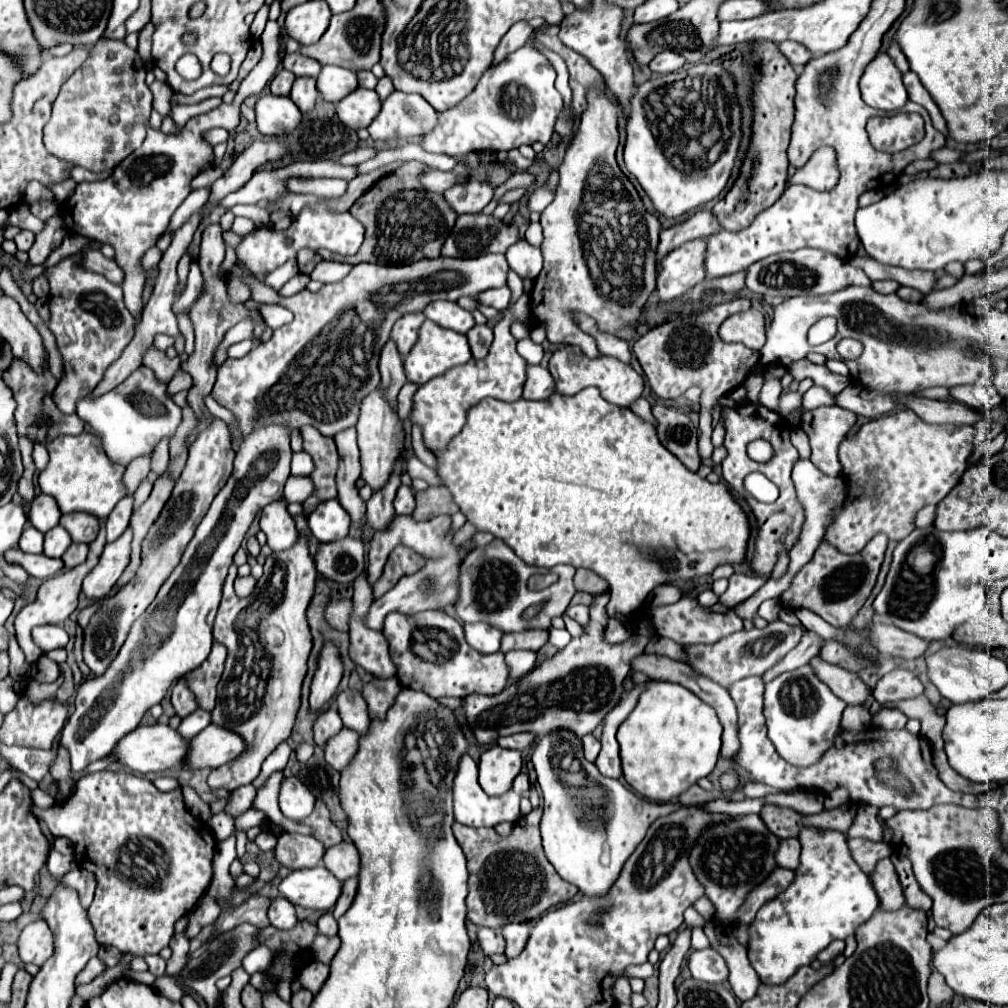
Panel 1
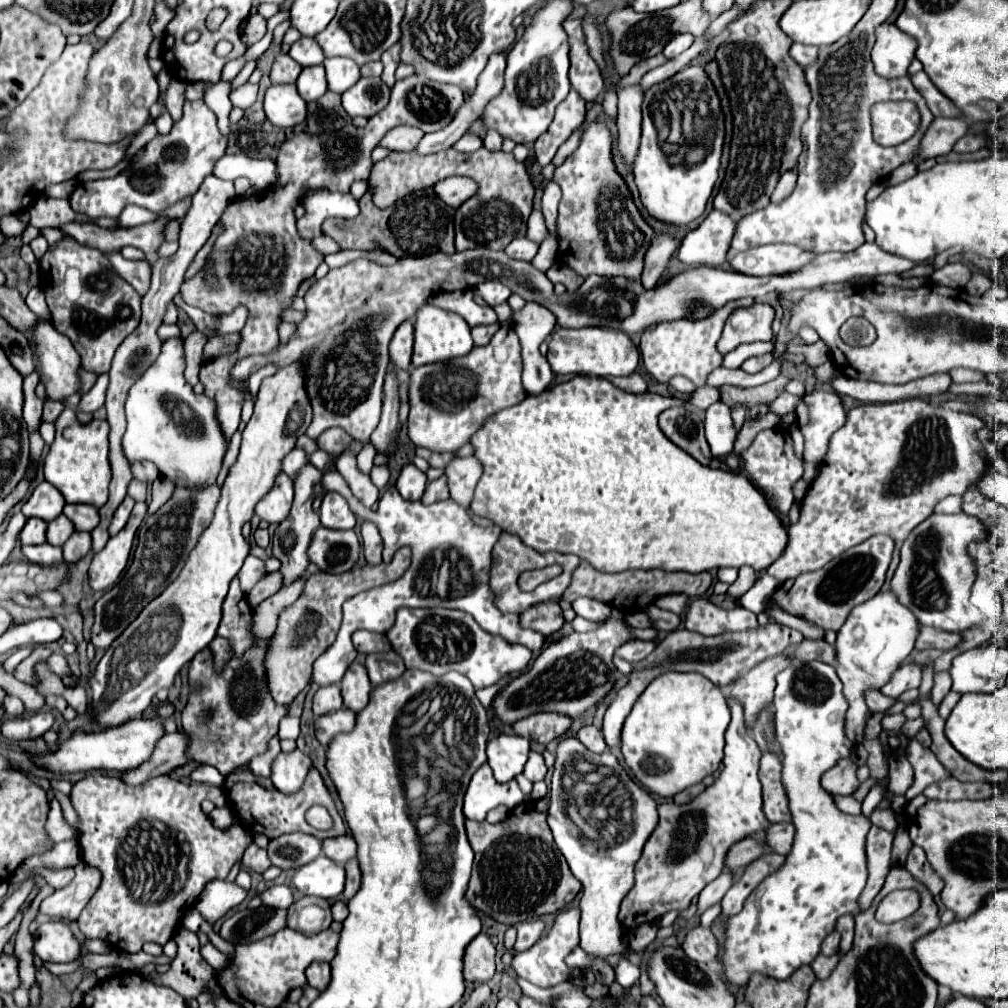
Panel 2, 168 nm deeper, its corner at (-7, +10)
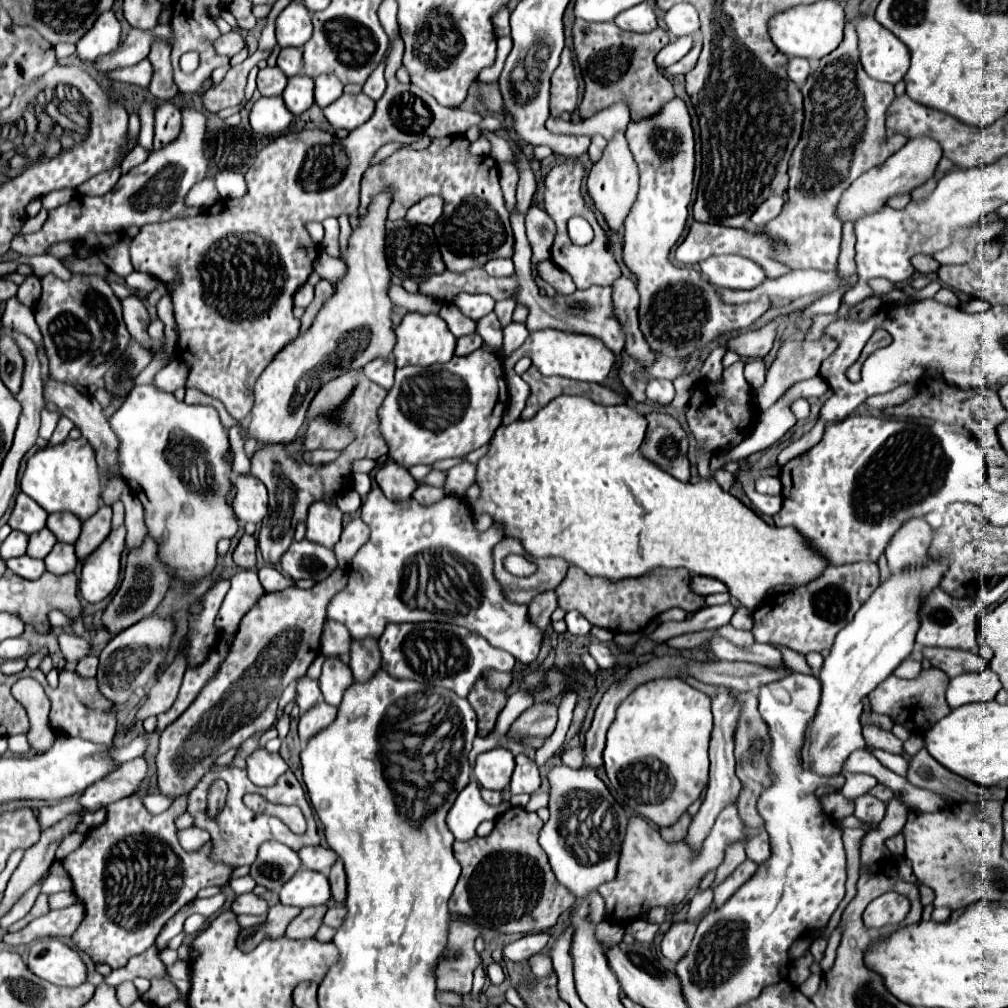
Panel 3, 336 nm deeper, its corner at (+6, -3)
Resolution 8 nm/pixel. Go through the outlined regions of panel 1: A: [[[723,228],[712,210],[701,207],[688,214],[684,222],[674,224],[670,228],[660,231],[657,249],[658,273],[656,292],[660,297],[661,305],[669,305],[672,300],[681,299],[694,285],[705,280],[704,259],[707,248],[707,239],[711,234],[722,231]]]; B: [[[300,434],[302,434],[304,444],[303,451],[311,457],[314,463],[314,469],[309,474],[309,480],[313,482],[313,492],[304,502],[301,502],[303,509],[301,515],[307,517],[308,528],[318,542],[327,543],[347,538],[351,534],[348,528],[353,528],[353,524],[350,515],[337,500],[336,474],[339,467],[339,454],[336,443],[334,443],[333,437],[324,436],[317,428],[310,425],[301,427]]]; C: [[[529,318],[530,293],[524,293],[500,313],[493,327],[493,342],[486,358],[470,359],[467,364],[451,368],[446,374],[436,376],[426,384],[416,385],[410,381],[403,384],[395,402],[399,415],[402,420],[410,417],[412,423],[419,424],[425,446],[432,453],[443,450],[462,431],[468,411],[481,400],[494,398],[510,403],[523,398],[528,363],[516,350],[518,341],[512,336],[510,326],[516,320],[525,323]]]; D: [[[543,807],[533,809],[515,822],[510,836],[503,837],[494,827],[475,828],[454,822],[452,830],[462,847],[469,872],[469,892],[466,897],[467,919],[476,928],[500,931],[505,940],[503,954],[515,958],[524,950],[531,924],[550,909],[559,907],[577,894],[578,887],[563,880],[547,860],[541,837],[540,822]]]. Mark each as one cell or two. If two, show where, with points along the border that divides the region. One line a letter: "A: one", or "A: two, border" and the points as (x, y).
A: two, border (706, 239), (704, 237), (697, 237), (684, 241), (668, 251), (658, 262)
B: two, border (336, 499), (331, 498), (322, 501), (309, 514), (309, 517)
C: two, border (419, 385), (413, 395), (410, 417)
D: two, border (529, 923), (509, 922), (500, 930)

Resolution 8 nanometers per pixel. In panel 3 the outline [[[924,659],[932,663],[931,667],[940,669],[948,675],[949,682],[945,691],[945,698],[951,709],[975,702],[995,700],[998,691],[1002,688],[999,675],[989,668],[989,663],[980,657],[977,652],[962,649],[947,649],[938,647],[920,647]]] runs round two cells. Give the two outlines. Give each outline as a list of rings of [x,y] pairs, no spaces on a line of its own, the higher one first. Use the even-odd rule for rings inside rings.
[[[920,647],[924,659],[932,663],[931,667],[940,669],[949,678],[967,671],[981,671],[989,668],[989,663],[977,652],[962,649],[947,649],[938,647]]]
[[[991,668],[967,671],[949,678],[945,698],[950,710],[957,709],[967,703],[993,701],[1001,688],[999,675]]]

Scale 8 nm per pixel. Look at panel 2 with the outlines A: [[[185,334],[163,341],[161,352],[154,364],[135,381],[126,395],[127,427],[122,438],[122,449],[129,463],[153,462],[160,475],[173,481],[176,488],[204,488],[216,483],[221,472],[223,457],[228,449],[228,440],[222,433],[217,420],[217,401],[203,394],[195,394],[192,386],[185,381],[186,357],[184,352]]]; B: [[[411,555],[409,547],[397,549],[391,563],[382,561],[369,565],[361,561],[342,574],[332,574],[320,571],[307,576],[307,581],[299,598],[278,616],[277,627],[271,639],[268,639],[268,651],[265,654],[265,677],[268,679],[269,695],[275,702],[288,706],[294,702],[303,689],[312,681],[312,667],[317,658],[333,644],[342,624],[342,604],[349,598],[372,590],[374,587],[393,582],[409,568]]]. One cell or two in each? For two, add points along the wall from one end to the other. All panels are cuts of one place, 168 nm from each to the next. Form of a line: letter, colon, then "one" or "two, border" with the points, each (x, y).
A: one
B: one

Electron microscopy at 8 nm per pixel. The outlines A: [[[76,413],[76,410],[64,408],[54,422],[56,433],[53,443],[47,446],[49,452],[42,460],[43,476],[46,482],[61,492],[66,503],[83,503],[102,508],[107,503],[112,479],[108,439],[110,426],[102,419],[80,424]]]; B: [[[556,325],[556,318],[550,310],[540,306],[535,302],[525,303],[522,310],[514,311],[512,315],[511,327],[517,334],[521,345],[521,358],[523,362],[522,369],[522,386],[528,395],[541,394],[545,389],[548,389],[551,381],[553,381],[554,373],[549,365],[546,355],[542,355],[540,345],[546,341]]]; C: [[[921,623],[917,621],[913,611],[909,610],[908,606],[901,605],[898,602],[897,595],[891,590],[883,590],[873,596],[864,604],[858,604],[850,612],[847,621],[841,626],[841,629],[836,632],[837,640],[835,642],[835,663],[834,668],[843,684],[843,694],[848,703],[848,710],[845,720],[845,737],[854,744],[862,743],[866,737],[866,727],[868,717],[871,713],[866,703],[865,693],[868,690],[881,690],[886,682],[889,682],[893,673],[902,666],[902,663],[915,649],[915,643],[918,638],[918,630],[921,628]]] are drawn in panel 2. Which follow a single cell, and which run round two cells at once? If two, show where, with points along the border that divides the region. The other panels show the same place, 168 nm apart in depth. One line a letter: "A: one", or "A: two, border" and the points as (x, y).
A: one
B: one
C: one

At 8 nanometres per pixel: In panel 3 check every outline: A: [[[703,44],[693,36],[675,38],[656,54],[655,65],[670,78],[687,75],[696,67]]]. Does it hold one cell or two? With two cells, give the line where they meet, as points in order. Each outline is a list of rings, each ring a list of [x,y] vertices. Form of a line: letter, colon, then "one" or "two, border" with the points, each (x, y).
A: two, border (697, 40), (685, 54), (664, 71)

